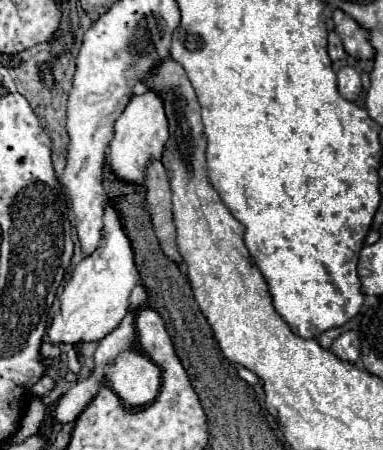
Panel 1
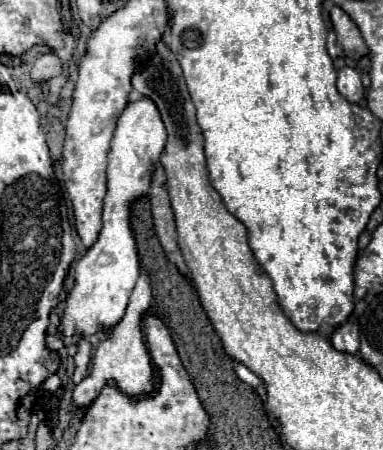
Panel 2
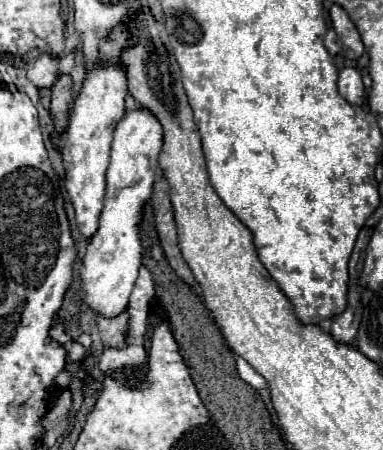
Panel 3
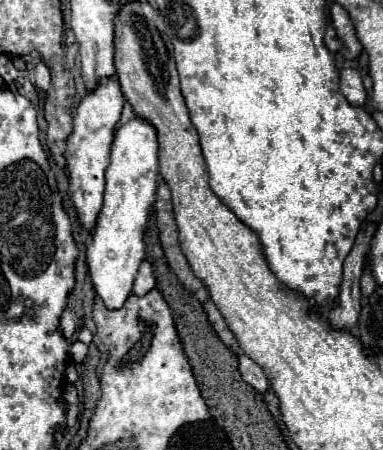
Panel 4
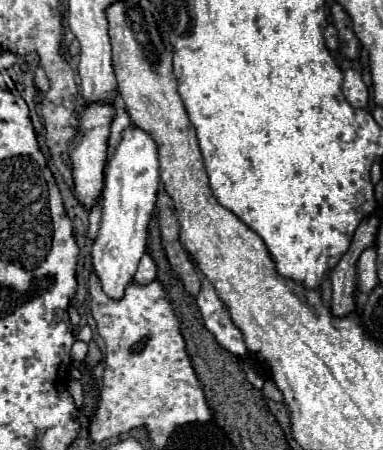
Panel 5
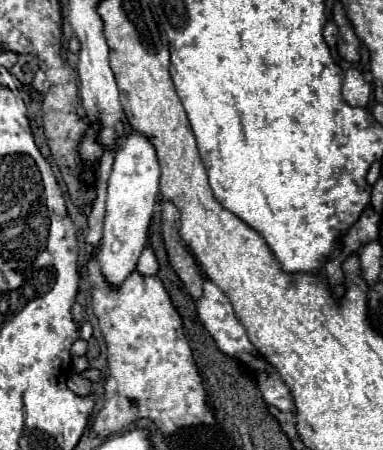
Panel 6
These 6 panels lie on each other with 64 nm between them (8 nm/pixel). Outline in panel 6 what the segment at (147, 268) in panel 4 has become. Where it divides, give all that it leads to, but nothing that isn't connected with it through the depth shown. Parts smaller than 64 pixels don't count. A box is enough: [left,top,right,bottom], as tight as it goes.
[136,246,159,276]

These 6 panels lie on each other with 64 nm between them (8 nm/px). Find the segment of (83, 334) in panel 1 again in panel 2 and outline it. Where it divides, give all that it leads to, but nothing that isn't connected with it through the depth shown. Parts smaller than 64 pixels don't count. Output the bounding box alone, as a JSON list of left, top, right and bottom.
[62,98,166,334]

